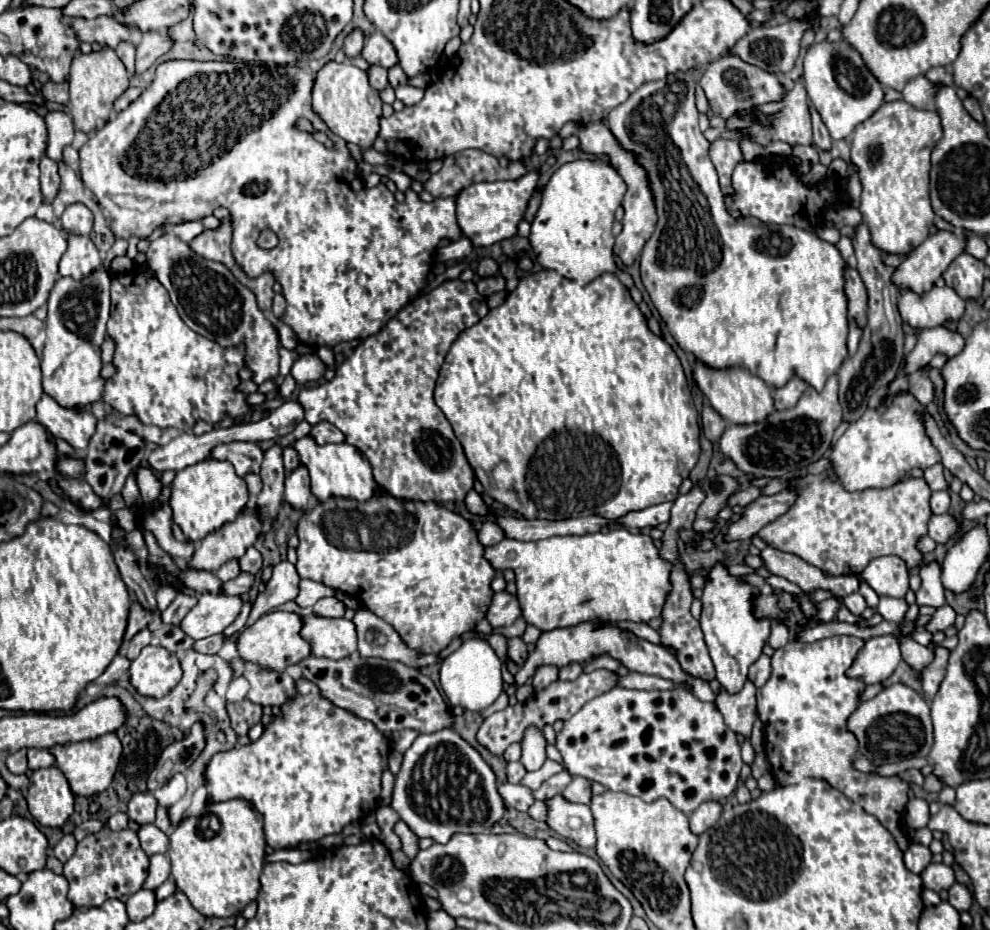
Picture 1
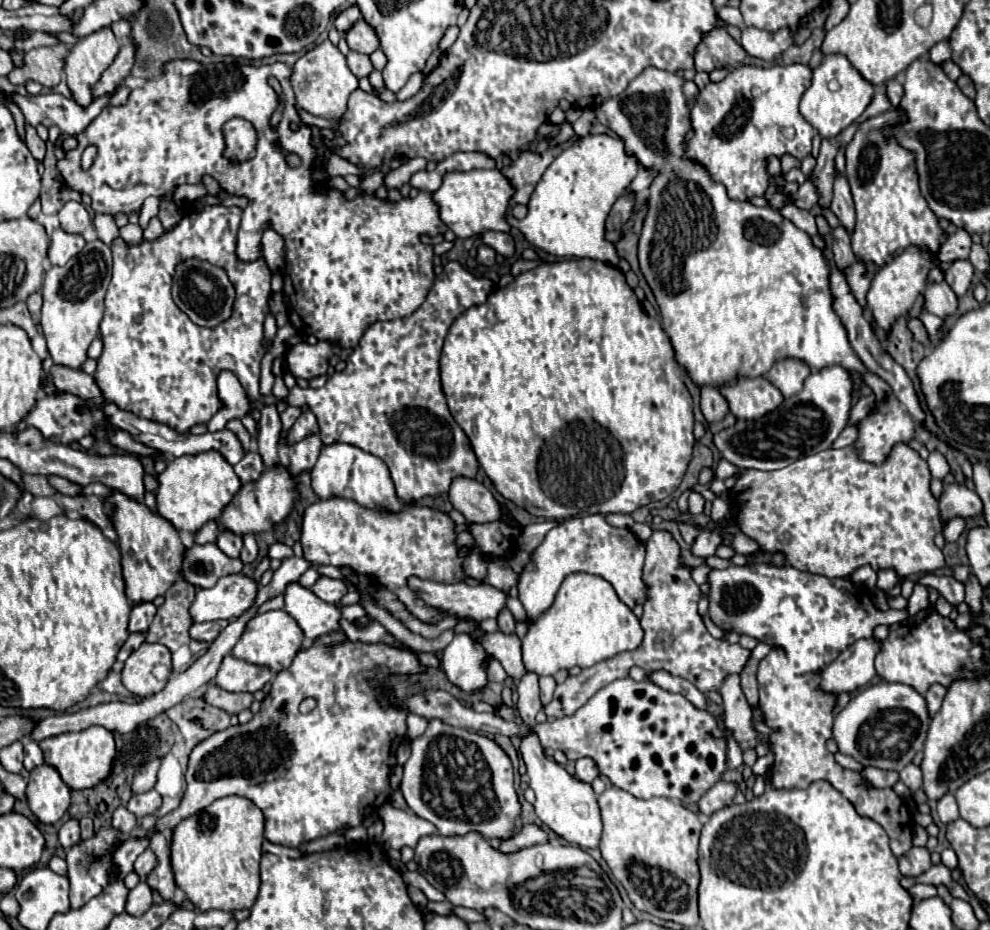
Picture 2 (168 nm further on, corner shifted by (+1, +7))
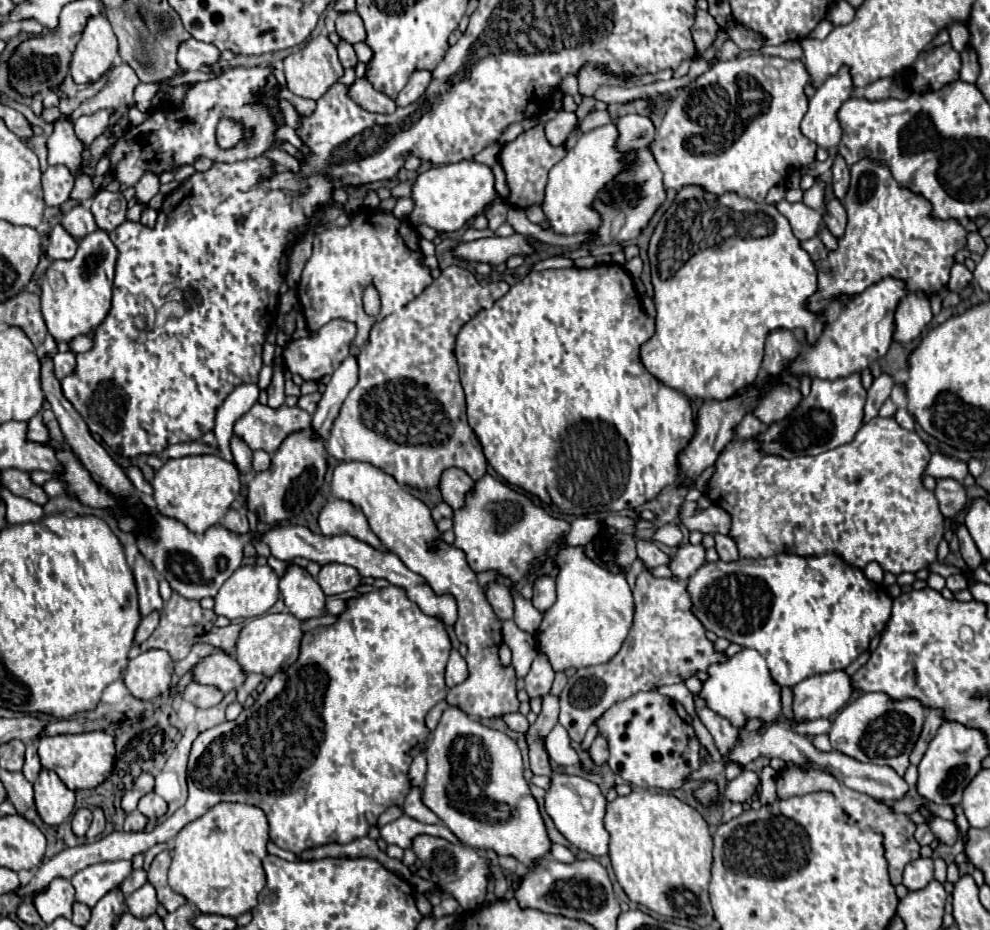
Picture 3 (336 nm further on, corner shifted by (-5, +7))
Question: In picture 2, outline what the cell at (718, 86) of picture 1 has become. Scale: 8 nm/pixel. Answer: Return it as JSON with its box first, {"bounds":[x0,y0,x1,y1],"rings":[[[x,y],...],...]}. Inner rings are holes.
{"bounds":[695,27,745,73],"rings":[[[717,27],[707,33],[695,53],[695,71],[711,73],[715,69],[737,69],[745,65],[745,49],[723,29]]]}

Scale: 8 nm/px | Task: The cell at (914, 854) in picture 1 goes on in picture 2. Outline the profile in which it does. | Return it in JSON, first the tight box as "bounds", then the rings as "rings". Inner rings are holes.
{"bounds":[899,847,931,877],"rings":[[[911,847],[899,857],[899,871],[903,877],[917,877],[931,867],[931,855],[927,847]]]}

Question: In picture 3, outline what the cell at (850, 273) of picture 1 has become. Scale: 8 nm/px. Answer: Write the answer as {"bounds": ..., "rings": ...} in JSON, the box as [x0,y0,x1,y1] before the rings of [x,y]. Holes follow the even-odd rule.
{"bounds":[823,197,847,237],"rings":[[[837,197],[825,201],[825,207],[823,207],[823,221],[825,221],[825,227],[835,235],[835,237],[841,237],[843,231],[845,231],[845,225],[847,225],[847,213],[841,205],[841,201]]]}

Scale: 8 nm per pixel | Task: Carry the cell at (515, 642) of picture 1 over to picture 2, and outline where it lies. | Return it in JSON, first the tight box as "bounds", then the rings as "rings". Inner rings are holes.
{"bounds":[497,609,515,633],"rings":[[[503,609],[501,613],[499,613],[499,617],[497,617],[497,623],[499,623],[499,629],[503,631],[503,633],[515,633],[515,619],[513,619],[513,615],[511,615],[511,611],[509,609]]]}

